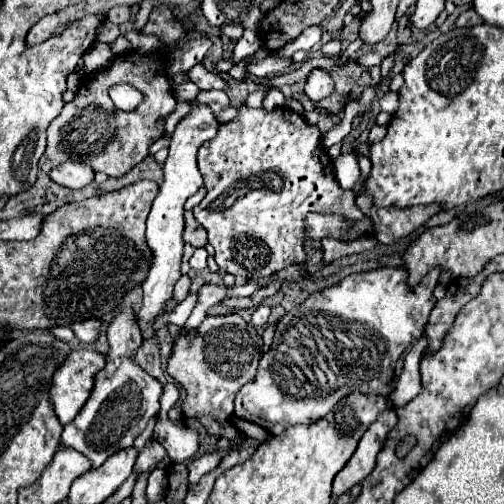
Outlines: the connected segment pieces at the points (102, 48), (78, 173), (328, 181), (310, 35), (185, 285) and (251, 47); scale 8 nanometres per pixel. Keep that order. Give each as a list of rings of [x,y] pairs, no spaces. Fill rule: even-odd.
[[[94,43],[94,47],[84,55],[84,67],[90,73],[104,71],[112,63],[112,51],[108,43]]]
[[[66,161],[50,171],[50,179],[68,189],[82,189],[94,181],[94,171],[84,163]]]
[[[242,105],[232,121],[222,123],[218,127],[214,139],[200,145],[198,167],[208,193],[192,211],[196,221],[208,233],[208,243],[212,243],[216,251],[214,259],[220,269],[232,275],[242,275],[248,281],[258,281],[280,269],[286,269],[288,265],[302,263],[306,259],[304,219],[308,213],[342,215],[350,223],[358,223],[364,217],[354,205],[352,191],[344,191],[336,183],[332,159],[324,151],[320,137],[322,133],[318,131],[318,127],[310,125],[302,115],[294,113],[288,107],[266,111],[248,109]]]
[[[308,27],[296,41],[292,41],[292,43],[288,43],[288,47],[284,47],[284,49],[280,49],[280,51],[276,51],[274,53],[274,57],[292,57],[296,51],[300,51],[300,49],[304,49],[304,51],[310,51],[310,47],[312,45],[316,45],[318,41],[320,41],[320,35],[322,35],[322,27]]]
[[[182,275],[180,279],[178,279],[178,283],[174,285],[174,293],[172,293],[172,299],[166,303],[166,307],[164,307],[164,311],[166,313],[170,313],[180,301],[184,301],[186,299],[186,295],[190,293],[190,285],[192,285],[192,279],[188,277],[188,275]]]
[[[244,29],[244,35],[238,39],[236,49],[234,49],[234,61],[240,61],[248,55],[254,55],[260,47],[262,47],[262,41],[258,39],[258,33]]]

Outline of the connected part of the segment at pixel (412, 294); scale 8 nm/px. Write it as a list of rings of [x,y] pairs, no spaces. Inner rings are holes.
[[[380,267],[374,271],[352,273],[340,283],[310,295],[304,303],[290,309],[276,325],[270,351],[260,359],[256,379],[246,383],[236,395],[236,417],[246,421],[276,423],[282,427],[306,425],[324,417],[342,397],[352,391],[370,395],[390,395],[402,369],[404,351],[408,351],[424,333],[428,315],[436,305],[432,295],[440,269],[428,275],[416,287],[408,287],[408,271],[404,267]]]

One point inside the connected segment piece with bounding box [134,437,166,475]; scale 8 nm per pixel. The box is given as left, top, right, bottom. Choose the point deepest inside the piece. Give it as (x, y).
(153, 452)

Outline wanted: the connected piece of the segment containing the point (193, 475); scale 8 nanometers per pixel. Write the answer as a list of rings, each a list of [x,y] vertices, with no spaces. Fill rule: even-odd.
[[[206,453],[206,455],[198,457],[198,459],[192,459],[188,463],[188,481],[190,481],[190,485],[198,483],[198,479],[202,475],[206,475],[208,471],[212,471],[218,463],[220,463],[220,455],[218,453]]]

